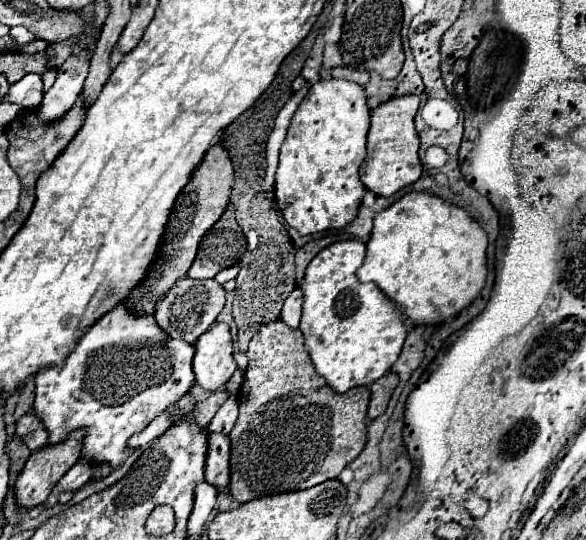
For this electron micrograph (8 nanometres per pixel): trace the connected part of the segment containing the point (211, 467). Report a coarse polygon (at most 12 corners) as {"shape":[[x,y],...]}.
{"shape":[[211,432],[205,480],[229,490],[229,438]]}

